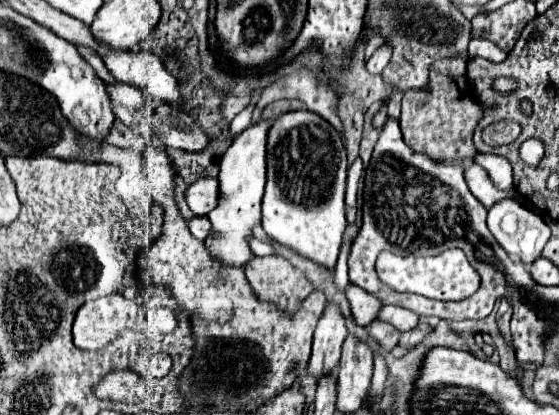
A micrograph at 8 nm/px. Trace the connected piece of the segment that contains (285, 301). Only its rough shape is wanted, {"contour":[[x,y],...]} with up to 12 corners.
{"contour":[[276,255],[250,261],[246,277],[260,299],[294,313],[314,289]]}

